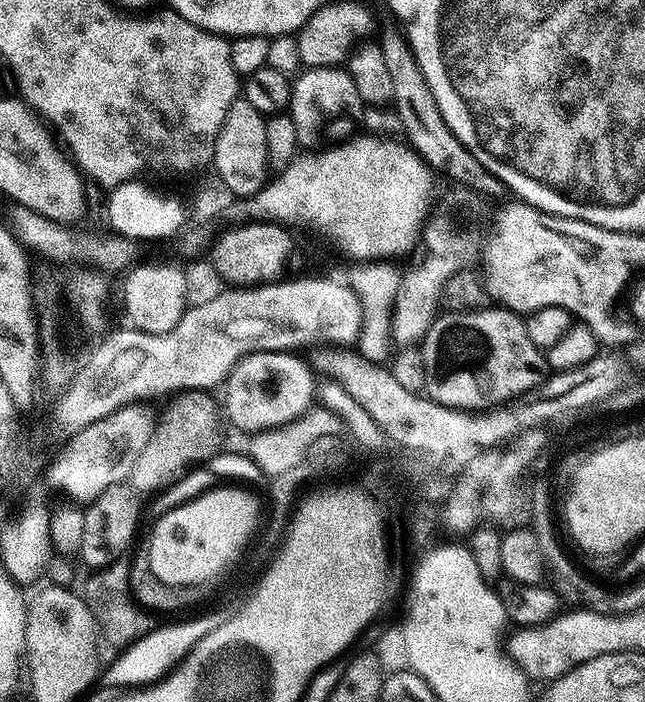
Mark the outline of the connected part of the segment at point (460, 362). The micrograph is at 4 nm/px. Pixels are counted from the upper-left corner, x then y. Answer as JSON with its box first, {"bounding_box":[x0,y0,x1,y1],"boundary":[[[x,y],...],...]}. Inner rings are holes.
{"bounding_box":[419,306,546,413],"boundary":[[[485,306],[482,308],[474,308],[470,312],[449,312],[437,315],[432,325],[428,327],[428,332],[424,336],[422,343],[419,345],[422,354],[422,362],[424,363],[424,392],[427,399],[440,403],[444,407],[458,408],[461,412],[479,413],[481,410],[495,409],[497,406],[507,405],[515,396],[520,396],[523,392],[528,392],[531,388],[539,389],[546,380],[546,356],[541,348],[534,346],[534,342],[530,342],[530,337],[526,334],[526,326],[523,319],[517,313],[510,311],[509,308],[503,306]]]}

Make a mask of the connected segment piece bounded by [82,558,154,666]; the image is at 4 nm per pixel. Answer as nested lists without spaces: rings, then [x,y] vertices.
[[[121,558],[104,568],[95,569],[84,584],[82,595],[96,619],[96,653],[100,656],[101,665],[107,666],[127,650],[136,640],[142,638],[154,627],[153,613],[143,609],[132,599],[130,590],[130,563]]]

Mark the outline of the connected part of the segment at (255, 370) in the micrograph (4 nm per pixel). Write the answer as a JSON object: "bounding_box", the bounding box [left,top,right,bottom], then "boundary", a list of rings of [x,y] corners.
{"bounding_box":[222,352,314,434],"boundary":[[[251,352],[243,356],[228,372],[222,385],[222,412],[234,427],[244,434],[277,428],[308,411],[313,403],[312,376],[314,372],[298,355],[286,352]]]}

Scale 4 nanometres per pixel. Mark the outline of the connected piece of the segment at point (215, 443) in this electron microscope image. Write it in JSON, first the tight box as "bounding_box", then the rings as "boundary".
{"bounding_box":[130,390,222,494],"boundary":[[[185,390],[167,401],[169,404],[153,423],[150,438],[132,467],[130,483],[137,492],[147,494],[168,488],[191,464],[203,465],[218,452],[222,416],[217,401],[215,404],[208,396],[211,395],[204,390]]]}

